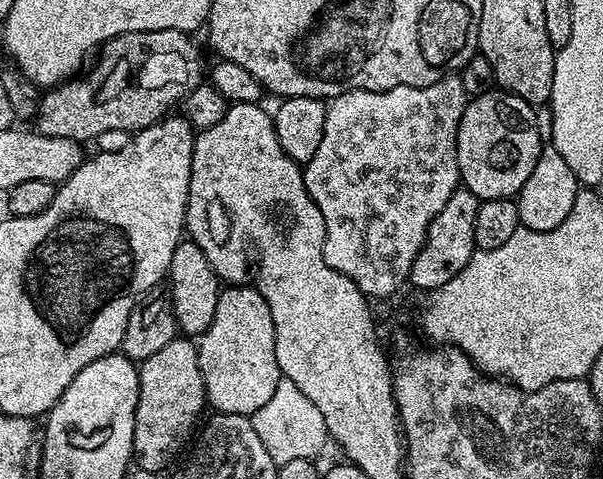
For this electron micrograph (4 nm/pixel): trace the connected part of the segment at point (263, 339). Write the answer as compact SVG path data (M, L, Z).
M228 286L223 289L218 298L218 307L214 310L214 322L210 322L210 326L205 330L204 335L198 340L198 366L202 370L202 382L204 383L204 395L207 403L216 407L215 411L220 414L238 414L251 418L258 410L262 410L262 406L266 406L266 402L270 402L271 395L274 390L278 390L278 382L281 380L280 367L278 366L278 358L274 354L274 342L276 335L274 334L274 318L270 318L270 306L266 306L266 298L262 298L262 294L255 286Z

